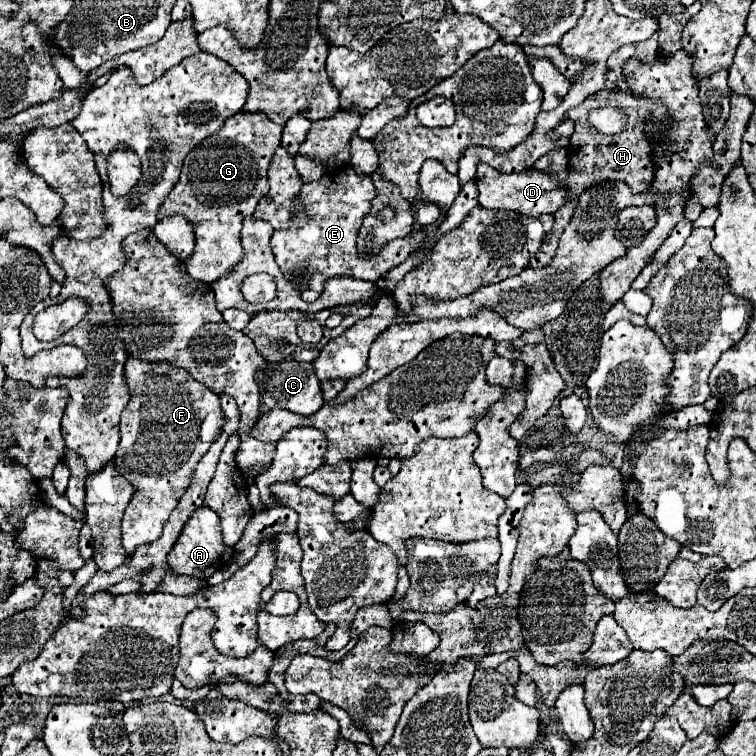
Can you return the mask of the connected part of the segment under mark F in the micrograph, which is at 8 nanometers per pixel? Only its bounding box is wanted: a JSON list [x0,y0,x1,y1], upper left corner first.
[114,356,224,554]

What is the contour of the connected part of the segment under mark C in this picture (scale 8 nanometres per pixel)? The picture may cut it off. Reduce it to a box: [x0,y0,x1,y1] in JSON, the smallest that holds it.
[260,360,324,416]

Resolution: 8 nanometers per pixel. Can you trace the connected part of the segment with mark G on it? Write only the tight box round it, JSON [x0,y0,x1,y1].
[160,112,282,284]

